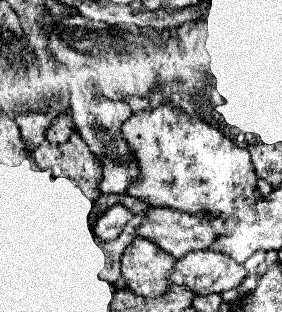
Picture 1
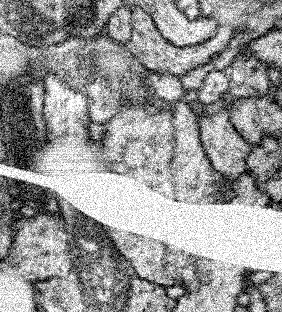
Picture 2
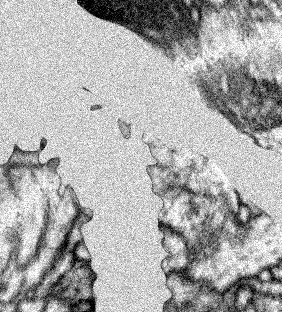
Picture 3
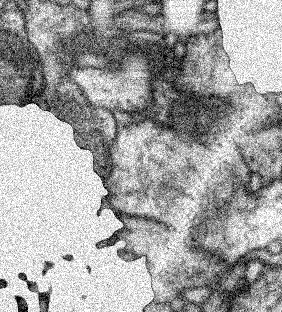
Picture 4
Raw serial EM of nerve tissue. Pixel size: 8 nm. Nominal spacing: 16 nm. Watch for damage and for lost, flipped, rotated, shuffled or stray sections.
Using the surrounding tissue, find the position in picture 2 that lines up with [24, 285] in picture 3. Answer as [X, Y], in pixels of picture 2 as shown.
[232, 24]

